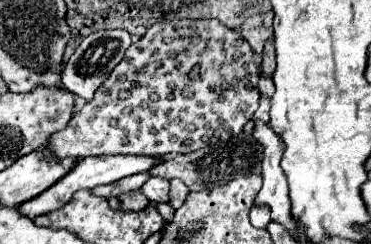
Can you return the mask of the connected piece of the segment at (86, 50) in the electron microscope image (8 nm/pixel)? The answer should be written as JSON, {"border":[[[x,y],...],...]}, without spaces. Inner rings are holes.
{"border":[[[100,29],[88,35],[74,51],[70,61],[64,65],[62,71],[62,85],[72,91],[74,95],[80,95],[86,101],[92,101],[96,89],[100,83],[112,73],[112,69],[124,59],[126,49],[130,47],[130,33],[124,29]]]}

